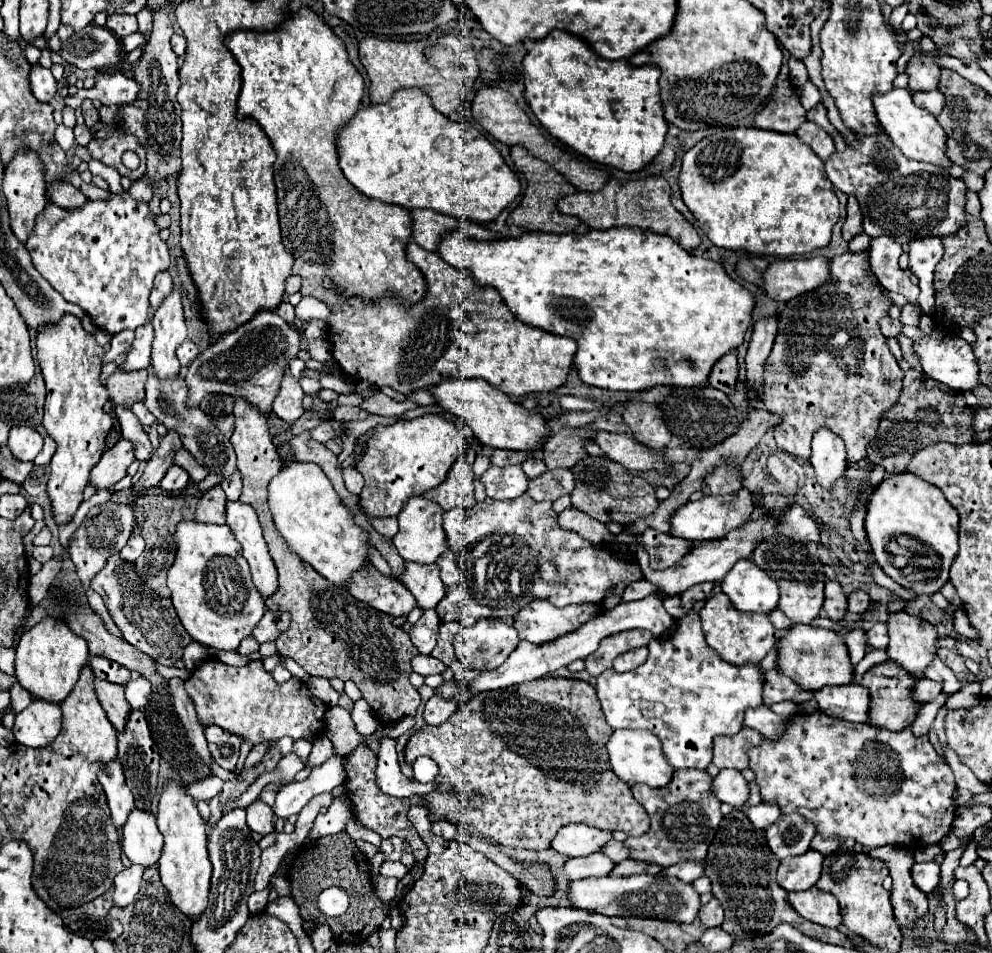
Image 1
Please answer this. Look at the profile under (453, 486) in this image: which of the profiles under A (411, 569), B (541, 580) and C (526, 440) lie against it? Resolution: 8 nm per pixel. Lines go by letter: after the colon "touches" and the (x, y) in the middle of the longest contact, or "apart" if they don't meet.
A: apart
B: touches (461, 507)
C: apart

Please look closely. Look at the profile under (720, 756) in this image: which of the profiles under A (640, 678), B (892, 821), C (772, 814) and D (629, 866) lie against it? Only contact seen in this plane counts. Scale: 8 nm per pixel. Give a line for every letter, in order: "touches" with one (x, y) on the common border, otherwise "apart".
A: touches (720, 735)
B: touches (751, 748)
C: apart
D: apart

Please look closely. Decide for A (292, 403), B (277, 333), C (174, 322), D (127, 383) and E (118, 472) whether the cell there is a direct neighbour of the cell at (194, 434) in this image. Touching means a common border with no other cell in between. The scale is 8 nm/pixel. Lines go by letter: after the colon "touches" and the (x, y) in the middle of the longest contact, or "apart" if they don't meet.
A: apart
B: touches (186, 395)
C: touches (160, 379)
D: touches (145, 384)
E: apart

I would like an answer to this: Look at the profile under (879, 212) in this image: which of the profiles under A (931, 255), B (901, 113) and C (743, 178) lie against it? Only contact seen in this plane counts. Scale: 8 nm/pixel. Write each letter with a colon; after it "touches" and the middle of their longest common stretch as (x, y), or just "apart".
A: touches (924, 237)
B: touches (910, 157)
C: touches (827, 177)

